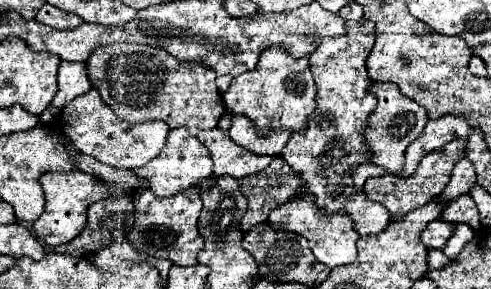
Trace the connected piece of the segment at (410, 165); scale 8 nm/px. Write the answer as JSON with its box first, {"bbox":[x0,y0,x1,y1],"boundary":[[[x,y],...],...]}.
{"bbox":[400,117,470,177],"boundary":[[[440,117],[436,121],[430,119],[424,131],[418,135],[418,139],[412,141],[412,145],[408,147],[406,163],[404,169],[400,171],[400,177],[410,177],[424,155],[442,149],[452,139],[466,139],[468,131],[470,127],[464,121],[464,117]]]}

